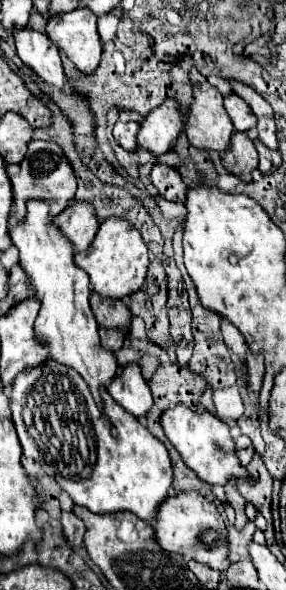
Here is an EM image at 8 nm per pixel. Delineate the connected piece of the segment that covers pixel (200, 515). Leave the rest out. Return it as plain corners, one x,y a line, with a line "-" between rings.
190,489
186,493
178,491
176,495
166,497
162,505
158,505
158,517
154,519
154,541
162,543
162,549
170,553
186,555
188,559
200,561
212,569
226,569
224,561
228,557
228,541
226,541
226,525
216,509
216,505
202,497
202,493

